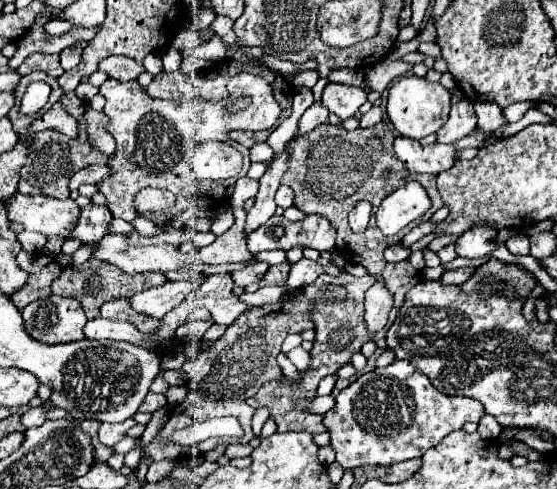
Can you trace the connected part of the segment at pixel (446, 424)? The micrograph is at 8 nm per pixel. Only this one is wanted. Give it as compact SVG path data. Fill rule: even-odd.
M396 360L388 364L386 368L374 368L372 372L362 374L356 382L352 382L348 388L344 388L336 396L336 404L332 410L324 414L324 426L332 436L332 446L336 452L336 462L350 470L358 466L388 466L394 462L420 458L428 448L440 444L450 432L460 430L466 422L480 422L484 416L484 410L480 402L474 402L472 398L464 396L446 396L440 394L424 378L424 374L418 374L418 370L408 360Z

